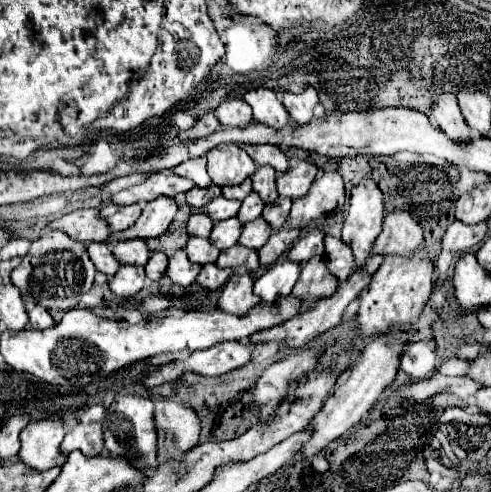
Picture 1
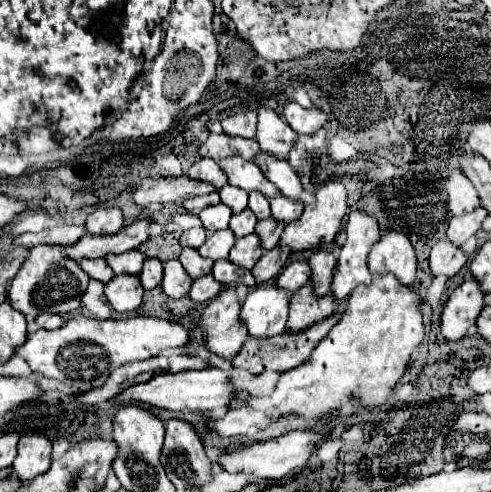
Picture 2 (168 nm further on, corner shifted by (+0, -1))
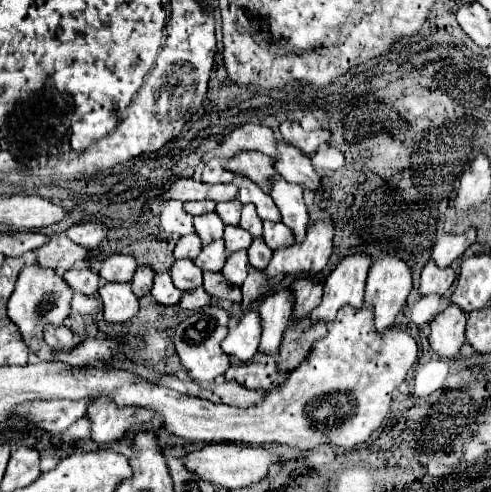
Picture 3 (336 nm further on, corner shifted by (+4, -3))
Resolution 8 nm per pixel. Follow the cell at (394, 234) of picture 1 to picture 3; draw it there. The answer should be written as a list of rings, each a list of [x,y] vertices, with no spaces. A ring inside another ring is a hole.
[[[379,258],[371,264],[365,288],[365,306],[373,308],[375,330],[387,332],[411,292],[411,270],[399,258]]]

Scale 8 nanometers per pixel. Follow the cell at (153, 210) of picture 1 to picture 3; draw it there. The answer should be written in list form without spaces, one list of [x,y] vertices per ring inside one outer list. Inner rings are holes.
[[[65,234],[53,236],[51,242],[45,242],[35,250],[37,264],[43,268],[53,268],[53,270],[69,270],[73,268],[75,260],[87,260],[89,252],[85,252],[81,246],[75,246]]]

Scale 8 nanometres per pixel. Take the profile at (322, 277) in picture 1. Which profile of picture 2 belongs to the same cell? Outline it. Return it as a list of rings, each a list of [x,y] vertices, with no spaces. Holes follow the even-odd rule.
[[[305,284],[301,286],[295,296],[291,298],[289,304],[289,322],[287,322],[287,330],[291,332],[299,332],[327,316],[331,316],[335,312],[335,300],[331,294],[327,296],[315,296],[313,284]]]

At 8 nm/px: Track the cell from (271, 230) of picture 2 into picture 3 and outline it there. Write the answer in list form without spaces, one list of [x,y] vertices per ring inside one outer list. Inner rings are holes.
[[[261,238],[253,240],[253,244],[249,246],[249,262],[257,270],[265,270],[269,260],[271,260],[271,256],[273,256],[273,252],[267,248],[267,244]]]

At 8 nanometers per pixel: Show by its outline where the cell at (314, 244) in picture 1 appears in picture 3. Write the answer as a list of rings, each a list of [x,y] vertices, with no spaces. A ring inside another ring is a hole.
[[[277,290],[275,294],[267,296],[259,306],[261,316],[261,344],[259,352],[275,356],[279,352],[283,332],[287,330],[289,318],[291,318],[291,292],[289,290]]]

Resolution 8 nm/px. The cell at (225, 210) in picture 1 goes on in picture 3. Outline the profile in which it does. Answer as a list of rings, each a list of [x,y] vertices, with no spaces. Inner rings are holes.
[[[215,212],[205,214],[205,216],[195,216],[195,232],[201,238],[203,246],[207,246],[213,240],[223,238],[223,228],[225,226],[223,226],[221,218]]]

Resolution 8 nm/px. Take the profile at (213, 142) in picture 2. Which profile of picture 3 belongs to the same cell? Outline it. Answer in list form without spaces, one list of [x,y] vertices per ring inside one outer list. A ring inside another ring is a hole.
[[[243,152],[231,160],[223,160],[227,170],[249,178],[263,192],[271,194],[271,178],[277,174],[273,168],[273,160],[259,152]]]

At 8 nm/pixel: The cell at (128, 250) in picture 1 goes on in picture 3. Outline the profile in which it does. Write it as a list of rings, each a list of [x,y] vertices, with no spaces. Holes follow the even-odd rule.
[[[113,254],[107,260],[103,260],[99,278],[103,282],[131,282],[135,268],[137,268],[137,262],[131,256]]]

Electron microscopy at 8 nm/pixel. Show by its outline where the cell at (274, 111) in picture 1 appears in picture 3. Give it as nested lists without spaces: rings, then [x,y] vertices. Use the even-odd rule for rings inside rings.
[[[279,142],[279,154],[281,158],[275,160],[275,170],[281,178],[311,192],[317,192],[321,188],[321,178],[313,170],[311,158],[303,158],[299,150],[293,150],[293,146],[287,146],[285,142]]]

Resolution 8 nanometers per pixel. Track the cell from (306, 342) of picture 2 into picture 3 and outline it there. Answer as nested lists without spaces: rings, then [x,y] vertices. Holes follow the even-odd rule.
[[[255,354],[255,358],[251,362],[247,362],[247,366],[235,366],[231,364],[229,370],[225,372],[225,380],[235,380],[241,386],[249,388],[249,390],[263,390],[263,392],[271,392],[277,386],[283,384],[287,374],[277,374],[275,370],[275,358],[271,356],[263,356],[263,354]]]

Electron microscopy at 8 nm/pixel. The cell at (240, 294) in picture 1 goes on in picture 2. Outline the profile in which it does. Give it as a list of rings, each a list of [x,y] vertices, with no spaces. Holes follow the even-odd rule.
[[[225,288],[207,304],[201,314],[201,332],[207,340],[209,352],[221,358],[233,358],[243,346],[247,326],[241,320],[241,304],[235,288]]]

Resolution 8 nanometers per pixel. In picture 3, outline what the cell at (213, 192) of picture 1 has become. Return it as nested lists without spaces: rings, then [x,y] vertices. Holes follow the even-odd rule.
[[[207,200],[207,202],[185,202],[185,210],[191,216],[201,216],[201,214],[209,214],[215,210],[215,202]]]

